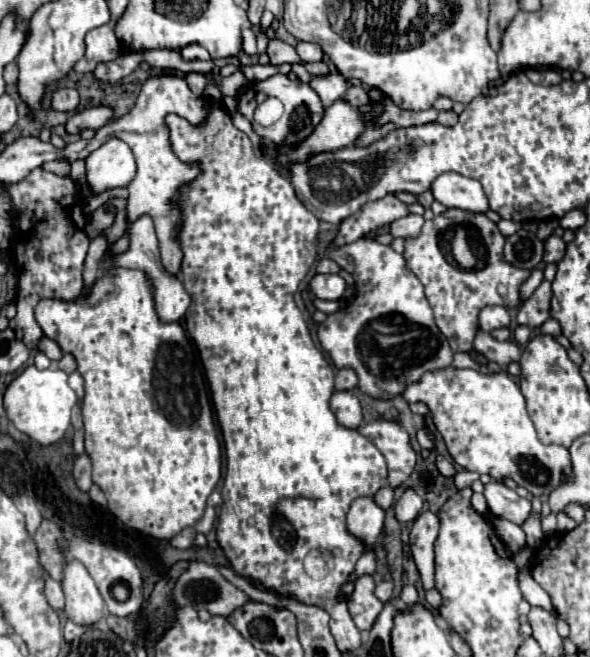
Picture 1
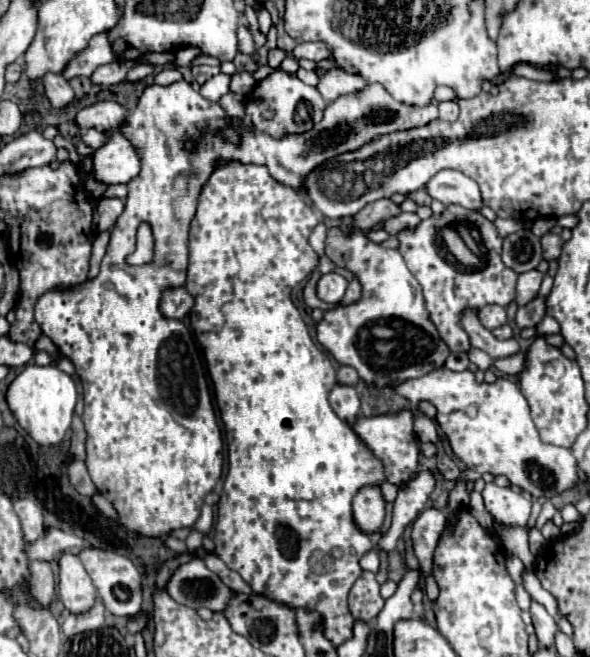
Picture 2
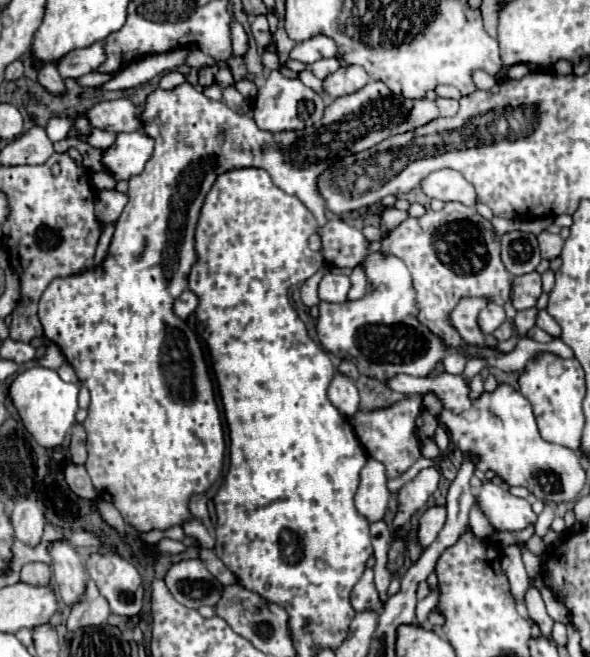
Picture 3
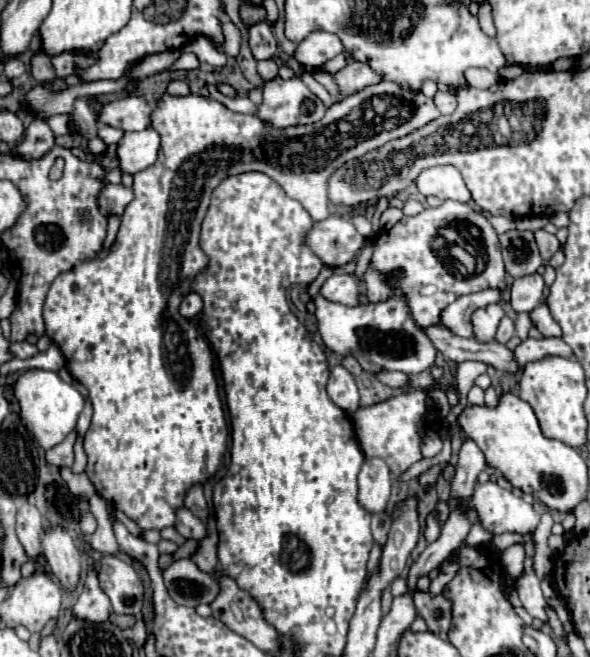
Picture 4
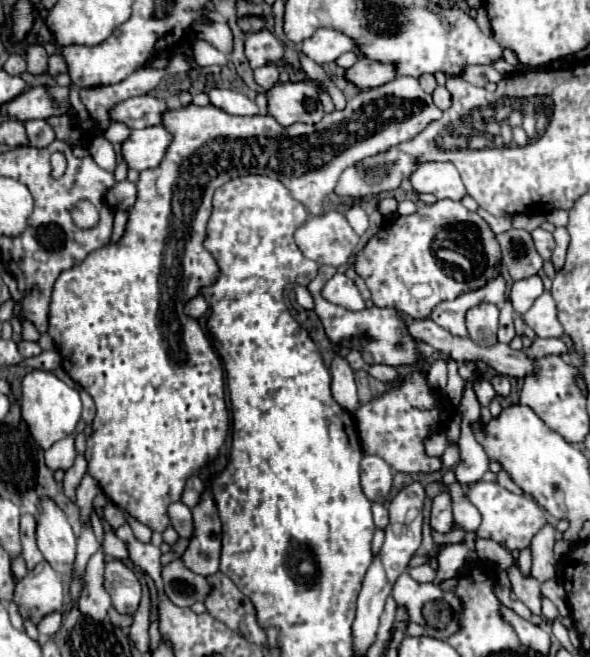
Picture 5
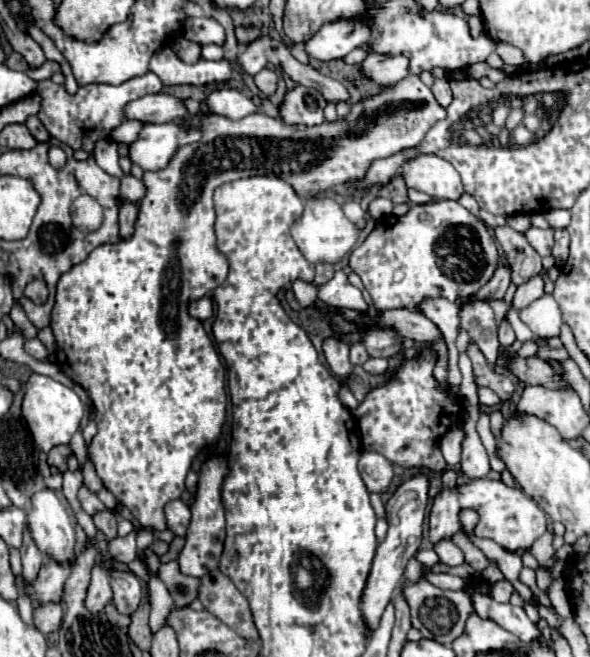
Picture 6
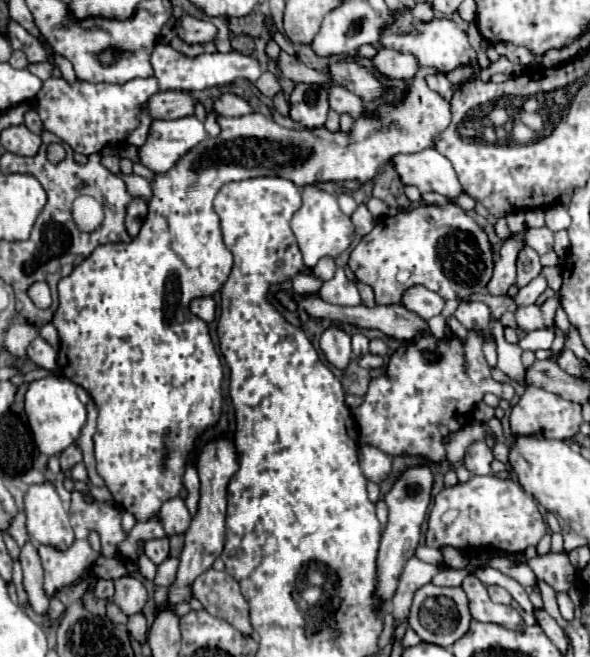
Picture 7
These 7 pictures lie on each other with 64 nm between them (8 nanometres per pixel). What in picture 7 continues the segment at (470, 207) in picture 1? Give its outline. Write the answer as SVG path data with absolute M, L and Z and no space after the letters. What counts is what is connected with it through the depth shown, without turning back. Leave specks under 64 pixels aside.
M432 148L416 154L398 154L392 162L402 182L406 186L416 186L422 194L438 192L452 200L462 192L450 160Z

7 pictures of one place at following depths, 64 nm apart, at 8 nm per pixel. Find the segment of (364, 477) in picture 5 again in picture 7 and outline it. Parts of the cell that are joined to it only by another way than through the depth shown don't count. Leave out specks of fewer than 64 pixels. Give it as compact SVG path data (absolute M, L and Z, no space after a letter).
M362 446L360 448L360 468L362 468L366 480L380 484L382 480L388 478L390 470L392 470L392 462L382 450L378 450L374 446Z

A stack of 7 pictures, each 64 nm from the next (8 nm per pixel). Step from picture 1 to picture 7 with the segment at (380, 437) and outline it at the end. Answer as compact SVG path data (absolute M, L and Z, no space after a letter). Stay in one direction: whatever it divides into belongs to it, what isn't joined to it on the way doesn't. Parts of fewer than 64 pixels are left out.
M470 332L464 344L456 336L452 340L438 342L432 334L424 334L424 336L414 338L408 346L398 348L398 352L388 362L386 374L370 382L364 402L356 410L352 410L354 420L360 426L360 442L374 446L390 456L406 454L406 456L426 458L436 464L444 462L446 460L446 450L444 450L446 436L452 430L462 428L470 422L470 416L466 416L466 414L470 414L474 410L474 406L482 400L482 396L486 392L492 392L498 398L504 398L508 402L514 396L512 384L496 382L492 378L486 358L482 354L482 344L484 344L484 338L476 332Z

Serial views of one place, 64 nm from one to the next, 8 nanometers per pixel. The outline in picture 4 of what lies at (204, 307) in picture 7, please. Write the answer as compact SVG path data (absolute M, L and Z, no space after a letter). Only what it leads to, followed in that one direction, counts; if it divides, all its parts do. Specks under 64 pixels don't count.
M188 292L180 304L180 312L186 318L194 318L202 310L202 298L196 292Z

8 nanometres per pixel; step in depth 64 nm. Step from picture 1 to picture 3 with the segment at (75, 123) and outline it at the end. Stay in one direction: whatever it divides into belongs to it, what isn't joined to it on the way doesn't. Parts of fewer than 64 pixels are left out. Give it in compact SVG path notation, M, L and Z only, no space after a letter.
M104 100L84 112L90 126L116 134L140 130L140 120L136 118L138 114L140 108L134 106L130 100Z

